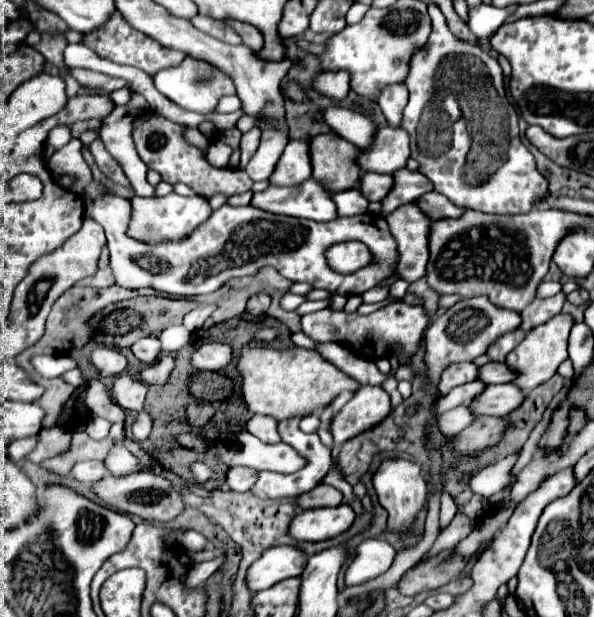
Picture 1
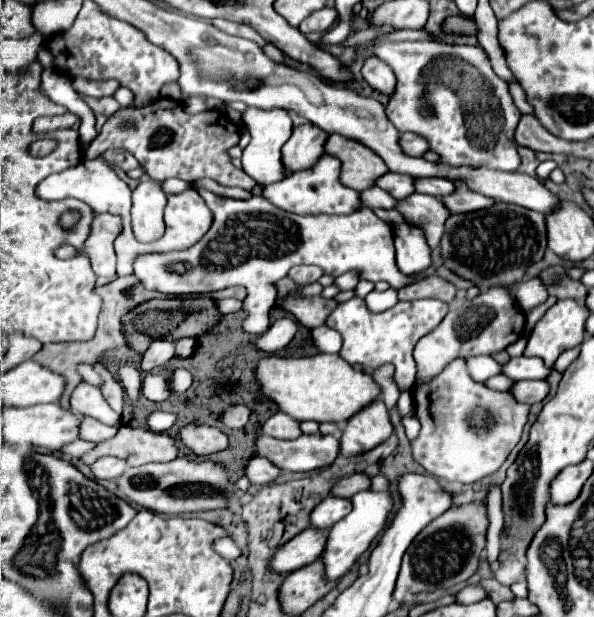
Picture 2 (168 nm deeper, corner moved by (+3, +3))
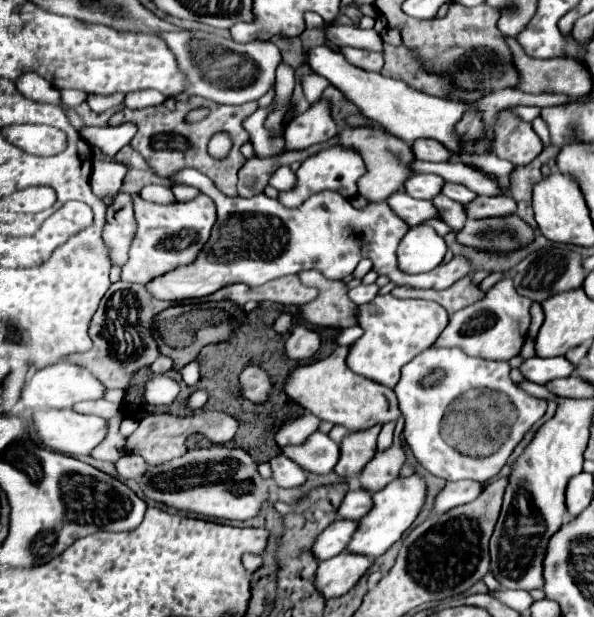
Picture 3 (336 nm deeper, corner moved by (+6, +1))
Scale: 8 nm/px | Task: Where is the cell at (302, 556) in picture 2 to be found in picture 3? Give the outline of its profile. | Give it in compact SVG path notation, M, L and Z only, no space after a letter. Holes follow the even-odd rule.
M336 520L334 524L330 524L314 542L314 556L318 560L328 560L338 556L340 552L344 552L344 548L348 546L348 542L352 540L354 532L358 528L356 520Z

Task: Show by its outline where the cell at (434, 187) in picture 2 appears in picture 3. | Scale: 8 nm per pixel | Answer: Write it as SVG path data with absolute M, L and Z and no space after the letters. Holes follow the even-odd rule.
M446 182L446 188L442 190L442 194L446 194L448 198L454 198L456 202L462 202L462 204L470 204L478 194L468 190L464 184L452 184L452 182Z

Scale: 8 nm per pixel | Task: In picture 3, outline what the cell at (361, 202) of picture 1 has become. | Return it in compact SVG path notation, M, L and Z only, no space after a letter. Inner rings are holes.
M398 192L398 194L392 194L388 200L388 206L400 216L406 220L406 224L410 228L416 228L416 226L422 226L424 222L432 220L432 218L440 218L436 206L430 202L430 200L414 200L412 196L408 196L406 192Z

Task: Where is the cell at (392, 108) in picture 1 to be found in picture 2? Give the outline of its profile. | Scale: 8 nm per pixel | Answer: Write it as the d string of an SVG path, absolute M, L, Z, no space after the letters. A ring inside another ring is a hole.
M367 56L365 62L363 62L363 70L361 70L365 82L379 94L385 94L385 96L391 96L395 92L395 86L397 86L397 78L393 74L393 70L383 62L379 60L377 56Z

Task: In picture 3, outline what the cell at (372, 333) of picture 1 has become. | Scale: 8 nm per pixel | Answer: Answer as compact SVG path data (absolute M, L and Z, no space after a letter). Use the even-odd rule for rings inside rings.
M392 294L376 296L372 302L360 306L358 326L364 330L364 336L350 346L346 362L356 374L394 388L398 384L402 366L408 364L416 354L430 348L438 340L446 324L448 312L442 310L442 306L438 306L436 302L400 300Z

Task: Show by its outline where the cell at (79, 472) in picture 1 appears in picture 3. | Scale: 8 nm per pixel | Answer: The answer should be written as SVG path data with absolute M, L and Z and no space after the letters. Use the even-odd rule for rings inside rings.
M126 454L126 456L122 456L116 462L116 468L118 468L118 472L120 472L122 478L134 478L134 480L138 480L138 478L142 478L142 474L146 474L148 464L146 464L146 460L142 456Z

